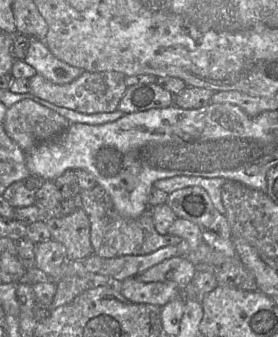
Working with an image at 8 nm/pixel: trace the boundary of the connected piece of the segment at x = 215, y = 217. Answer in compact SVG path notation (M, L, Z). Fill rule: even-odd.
M194 186L174 191L168 194L166 205L177 218L198 226L203 243L226 256L236 256L228 221L216 210L204 189Z

